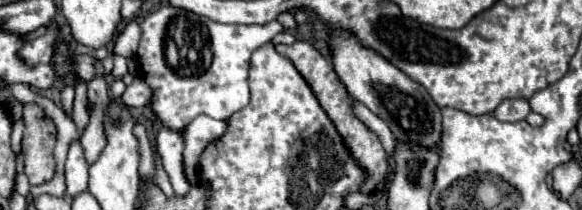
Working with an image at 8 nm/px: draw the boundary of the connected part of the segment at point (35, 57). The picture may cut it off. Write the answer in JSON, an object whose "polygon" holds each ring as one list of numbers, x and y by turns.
{"polygon":[[49,25,49,31,39,37,39,39,33,39,33,41,27,41,21,49,19,49,19,59,29,65,29,67,35,67,35,65,41,65,41,63,49,63,51,59,51,51,53,51,53,43,57,41,57,25]]}

